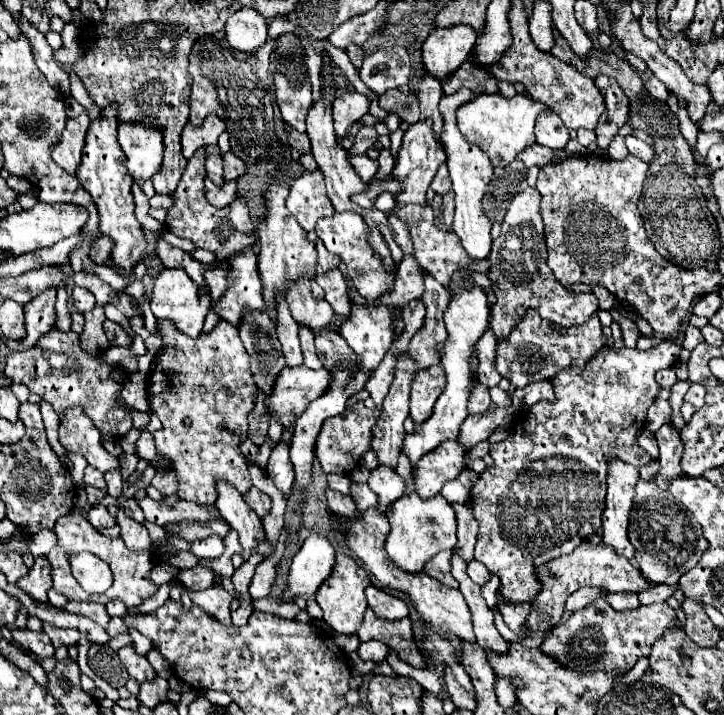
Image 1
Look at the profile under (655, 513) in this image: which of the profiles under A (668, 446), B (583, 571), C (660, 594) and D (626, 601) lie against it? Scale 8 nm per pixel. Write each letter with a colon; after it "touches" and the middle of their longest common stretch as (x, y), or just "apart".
A: touches (658, 486)
B: touches (642, 574)
C: touches (666, 584)
D: apart

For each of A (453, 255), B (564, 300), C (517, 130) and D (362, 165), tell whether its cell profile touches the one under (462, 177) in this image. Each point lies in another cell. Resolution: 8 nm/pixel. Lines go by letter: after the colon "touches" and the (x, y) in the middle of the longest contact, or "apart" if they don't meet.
A: touches (464, 248)
B: touches (490, 248)
C: touches (465, 137)
D: apart

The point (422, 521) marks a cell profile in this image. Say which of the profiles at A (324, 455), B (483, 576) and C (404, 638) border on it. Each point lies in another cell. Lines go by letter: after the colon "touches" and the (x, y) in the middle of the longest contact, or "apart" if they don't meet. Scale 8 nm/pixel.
A: apart
B: apart
C: apart

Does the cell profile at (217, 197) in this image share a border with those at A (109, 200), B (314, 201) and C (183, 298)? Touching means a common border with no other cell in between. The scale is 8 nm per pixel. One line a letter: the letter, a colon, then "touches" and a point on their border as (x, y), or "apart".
A: apart
B: apart
C: apart

